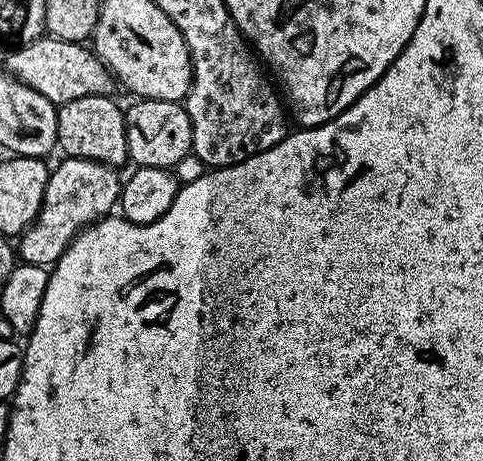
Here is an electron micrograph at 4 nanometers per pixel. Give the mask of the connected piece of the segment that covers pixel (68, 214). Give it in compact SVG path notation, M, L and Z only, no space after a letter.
M66 157L61 161L63 163L50 172L38 218L22 232L16 243L17 258L28 265L53 267L84 228L107 218L113 212L110 210L118 207L123 180L115 168L87 159Z

